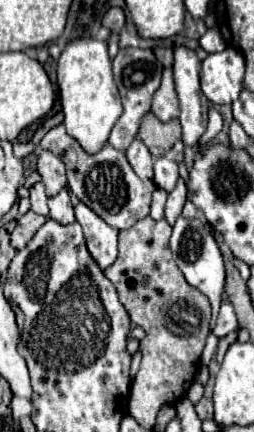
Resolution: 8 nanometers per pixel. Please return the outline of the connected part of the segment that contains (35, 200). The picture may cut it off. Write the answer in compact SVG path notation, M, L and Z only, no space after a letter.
M37 182L29 188L31 192L31 210L41 214L41 216L47 216L49 214L49 208L47 208L47 194L45 194L45 186L43 182Z

